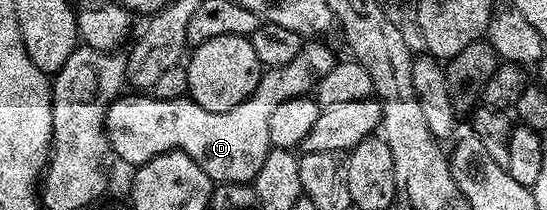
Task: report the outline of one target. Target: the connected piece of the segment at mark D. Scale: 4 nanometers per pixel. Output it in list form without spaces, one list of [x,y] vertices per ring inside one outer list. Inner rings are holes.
[[[322,41],[303,42],[302,52],[288,65],[263,70],[258,88],[224,113],[212,113],[196,105],[189,97],[162,100],[147,97],[142,93],[119,97],[106,109],[106,136],[110,149],[119,160],[131,163],[137,169],[152,157],[163,155],[165,151],[183,151],[208,173],[208,177],[219,183],[253,184],[264,157],[272,149],[268,137],[268,121],[272,109],[277,109],[283,101],[301,95],[310,95],[319,79],[323,79],[334,68],[336,56]]]

